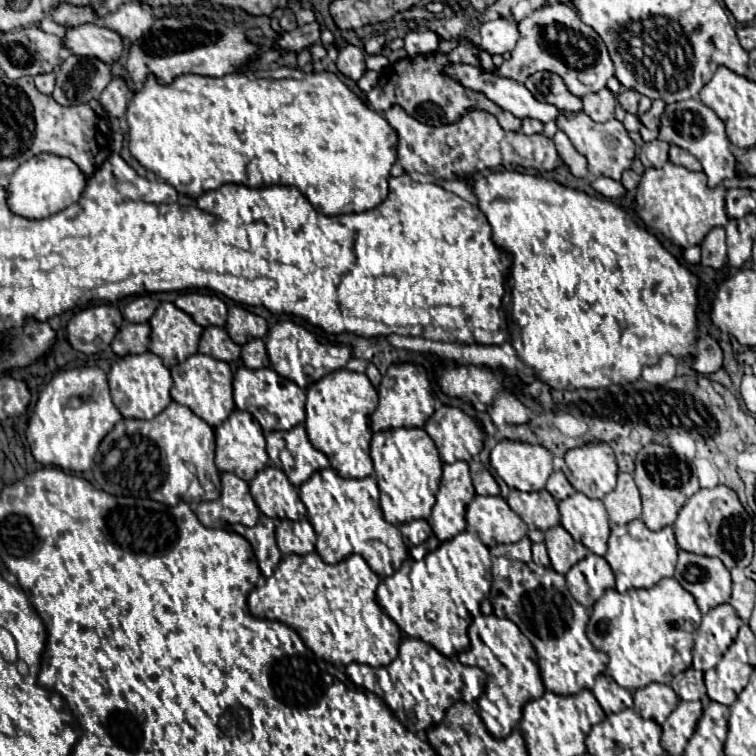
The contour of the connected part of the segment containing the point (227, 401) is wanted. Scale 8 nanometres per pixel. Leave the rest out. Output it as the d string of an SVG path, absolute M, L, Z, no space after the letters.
M193 354L183 364L177 364L175 368L171 368L171 376L173 376L171 398L175 402L191 408L209 426L217 428L235 410L235 402L233 402L233 372L231 372L227 362L217 360L213 356L205 356L205 354Z

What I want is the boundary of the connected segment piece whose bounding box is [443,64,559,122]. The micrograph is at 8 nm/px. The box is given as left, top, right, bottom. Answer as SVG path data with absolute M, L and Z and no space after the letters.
M447 64L447 68L443 68L443 74L445 76L451 76L453 80L457 80L459 84L463 84L469 90L475 90L475 92L485 94L491 102L499 104L499 108L511 112L517 118L537 118L541 122L549 122L549 120L555 120L557 114L559 114L559 110L555 106L535 100L531 96L531 92L523 84L519 84L519 82L515 82L511 78L499 76L497 72L487 72L481 66L473 66L473 64Z

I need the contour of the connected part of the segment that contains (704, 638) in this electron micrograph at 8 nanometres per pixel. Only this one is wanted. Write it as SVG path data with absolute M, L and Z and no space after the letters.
M719 604L711 612L703 614L703 622L697 630L695 654L701 658L701 668L713 668L735 640L741 620L729 604Z

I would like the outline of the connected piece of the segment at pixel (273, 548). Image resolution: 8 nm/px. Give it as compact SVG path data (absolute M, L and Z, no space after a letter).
M263 516L259 518L259 522L253 528L247 528L243 524L231 524L231 530L241 534L243 538L247 538L255 550L259 568L263 572L265 578L269 578L273 574L273 570L277 568L279 560L281 560L281 552L275 544L275 524L271 518Z

